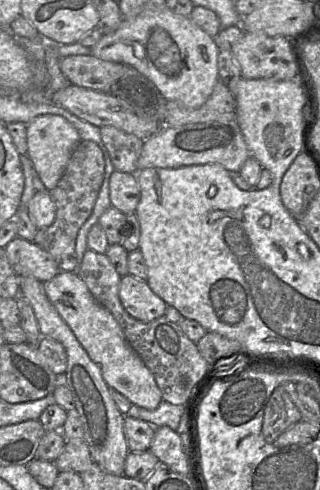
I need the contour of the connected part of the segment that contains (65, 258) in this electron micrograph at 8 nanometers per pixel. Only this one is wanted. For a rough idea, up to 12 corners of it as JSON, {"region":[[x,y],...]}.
{"region":[[92,140],[75,147],[56,187],[54,222],[34,242],[76,272],[76,238],[104,180]]}

